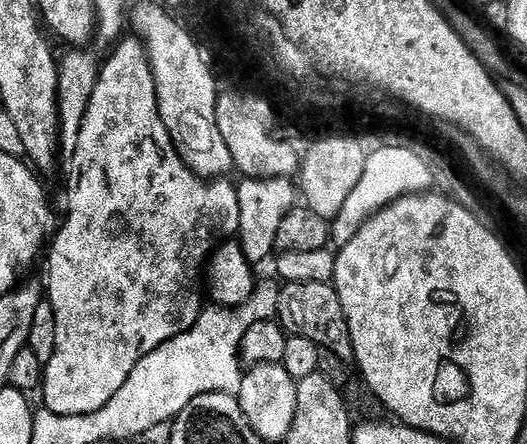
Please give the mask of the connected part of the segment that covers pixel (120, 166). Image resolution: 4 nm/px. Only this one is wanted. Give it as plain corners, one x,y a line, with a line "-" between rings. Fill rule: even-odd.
131,38
132,40
121,39
119,43
111,49
112,57
108,61
103,61
102,67
99,69
96,85
94,86
94,94
90,94
90,106
86,110
86,118
82,122
82,130
78,134
78,142
75,148
71,149
70,156
72,156
72,165
68,168
68,217
64,220
64,225
60,229
55,229
54,235
50,240
50,247
46,252
46,260
48,256
48,292
46,288
46,300
52,303
52,357
47,357
44,365
44,382
42,385
42,393
44,392
43,407
47,411
58,414
59,416
85,416
91,412
102,410
106,406
106,402
110,402
110,398
114,398
114,394
118,394
118,390
122,390
122,386
126,382
126,378
130,378
130,370
134,370
134,366
138,366
138,362
142,362
142,358
146,358
146,354
150,354
158,346
162,346
162,342
166,342
170,338
174,338
178,334
182,334
186,330
190,330
194,326
194,322
198,319
202,311
202,303
200,304
200,296
202,300
202,288
196,283
201,283
202,273
205,271
208,257
212,255
214,249
221,242
235,237
240,230
240,203
238,202
238,188
234,183
231,184
231,179
228,178
205,178
194,174
190,169
184,165
184,160
176,153
176,148
172,145
170,134
166,130
166,126
160,117
158,110
158,98
156,97
156,87
154,86
154,74
152,67
148,65
148,54
144,50
144,45
140,43
139,39

